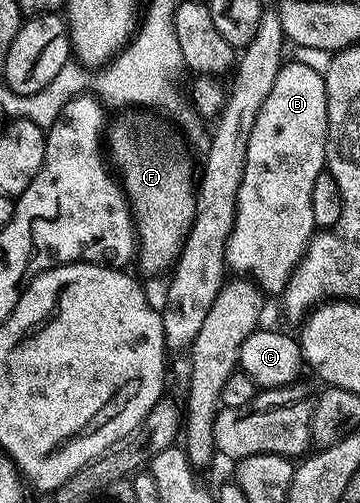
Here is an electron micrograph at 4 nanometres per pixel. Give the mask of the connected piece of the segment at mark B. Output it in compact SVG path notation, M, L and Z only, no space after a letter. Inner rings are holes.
M294 62L284 63L283 68L277 74L277 82L273 82L273 90L269 90L269 98L265 98L265 106L261 106L261 114L257 114L257 122L253 122L253 134L249 134L245 170L241 178L241 190L237 194L235 225L227 243L227 262L232 273L244 274L246 277L252 278L267 294L270 292L279 294L286 288L293 270L298 266L299 259L307 253L307 245L311 243L311 237L317 231L312 211L313 182L316 181L319 174L325 171L327 162L327 91L323 77L324 73L309 70L309 66L301 66Z

